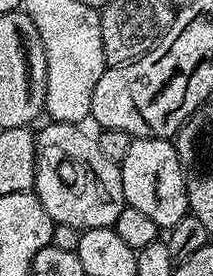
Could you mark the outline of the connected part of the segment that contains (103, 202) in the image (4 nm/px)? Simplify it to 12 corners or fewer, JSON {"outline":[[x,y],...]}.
{"outline":[[76,123],[36,133],[36,197],[53,222],[113,228],[120,166]]}

